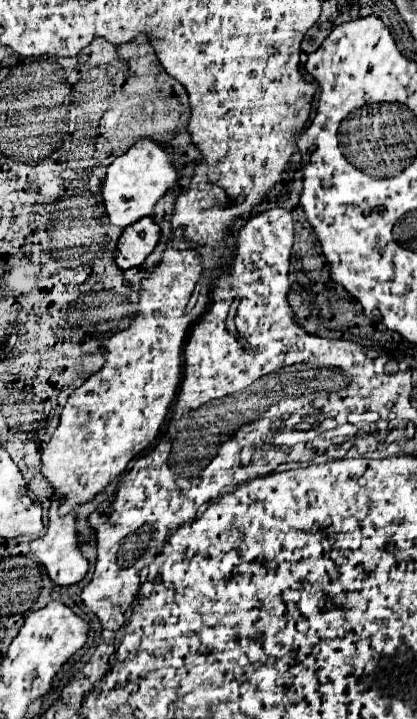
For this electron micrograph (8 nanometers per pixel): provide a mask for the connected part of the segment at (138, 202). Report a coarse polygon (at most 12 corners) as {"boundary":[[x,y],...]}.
{"boundary":[[141,139],[107,167],[105,213],[125,229],[179,179],[175,153]]}

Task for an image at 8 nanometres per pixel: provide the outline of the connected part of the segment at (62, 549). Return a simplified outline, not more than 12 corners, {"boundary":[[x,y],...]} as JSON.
{"boundary":[[49,509],[31,551],[55,585],[85,579],[89,563],[77,545],[75,517]]}

